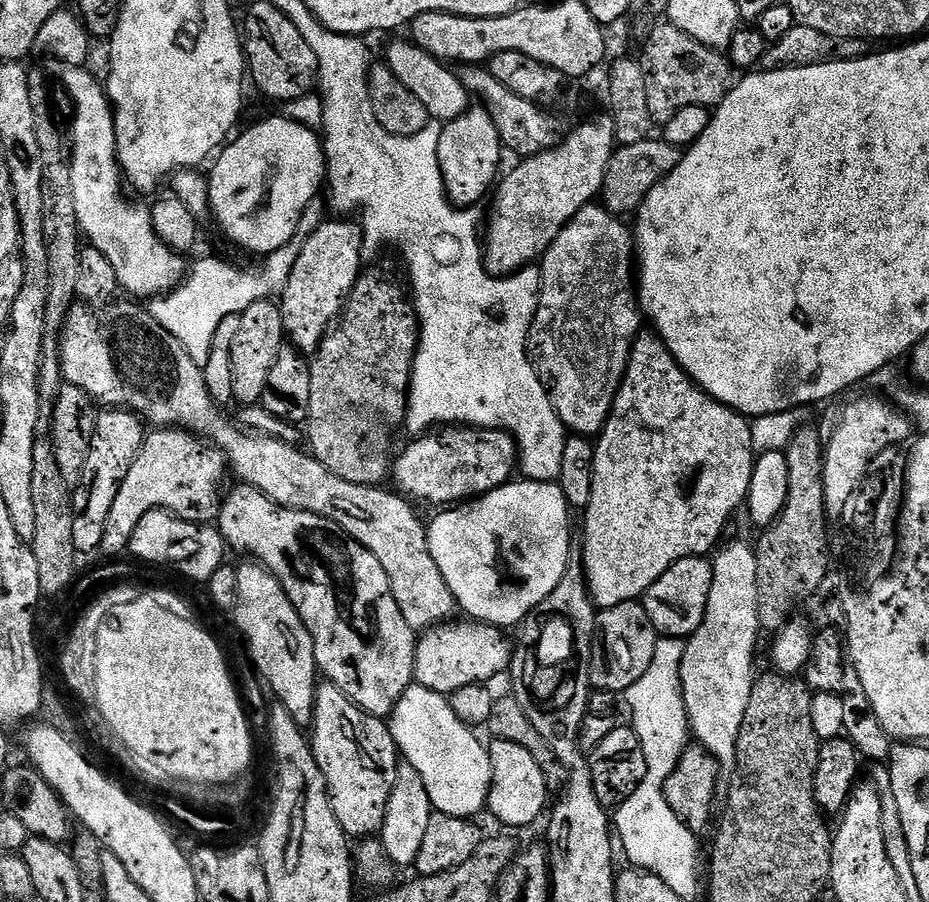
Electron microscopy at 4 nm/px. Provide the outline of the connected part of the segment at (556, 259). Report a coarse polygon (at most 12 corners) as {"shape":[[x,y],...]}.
{"shape":[[599,203],[539,265],[530,359],[604,429],[642,332],[634,236]]}

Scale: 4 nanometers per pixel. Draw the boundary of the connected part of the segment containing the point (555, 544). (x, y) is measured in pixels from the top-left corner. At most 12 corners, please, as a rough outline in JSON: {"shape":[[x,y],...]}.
{"shape":[[516,478],[427,525],[473,621],[509,630],[573,550],[559,483]]}

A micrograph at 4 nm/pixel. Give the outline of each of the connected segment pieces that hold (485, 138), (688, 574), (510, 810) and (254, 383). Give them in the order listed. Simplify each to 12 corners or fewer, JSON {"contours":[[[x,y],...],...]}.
{"contours":[[[485,108],[447,121],[438,162],[462,208],[497,183],[502,145]],[[676,560],[642,603],[664,638],[687,638],[706,614],[712,560]],[[487,745],[487,811],[524,828],[549,807],[548,783],[530,750]],[[279,303],[240,313],[234,400],[256,406],[285,347]]]}

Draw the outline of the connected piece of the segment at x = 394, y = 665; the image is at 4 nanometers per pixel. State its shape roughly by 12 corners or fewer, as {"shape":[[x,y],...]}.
{"shape":[[240,482],[218,527],[278,578],[317,669],[371,716],[417,629],[342,526]]}

